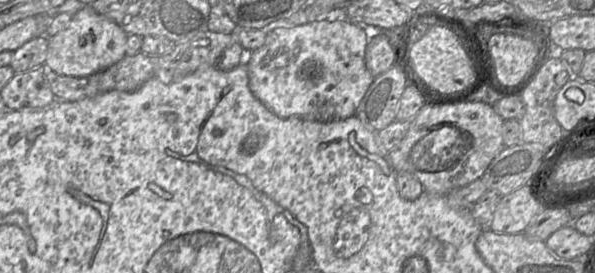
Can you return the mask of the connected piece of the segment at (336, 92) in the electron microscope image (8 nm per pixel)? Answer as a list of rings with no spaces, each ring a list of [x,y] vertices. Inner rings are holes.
[[[328,16],[267,33],[265,43],[246,53],[249,87],[255,97],[282,118],[343,120],[356,114],[373,81],[365,64],[371,31],[343,16]]]

